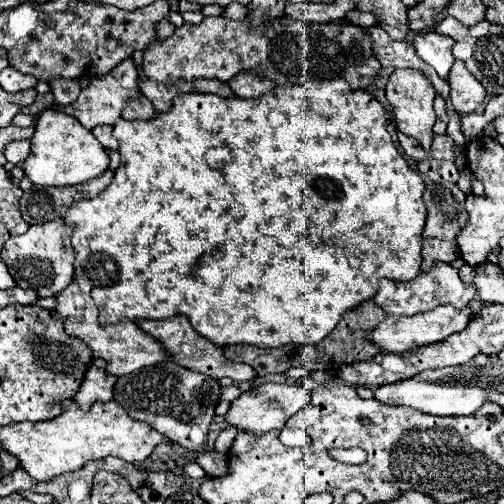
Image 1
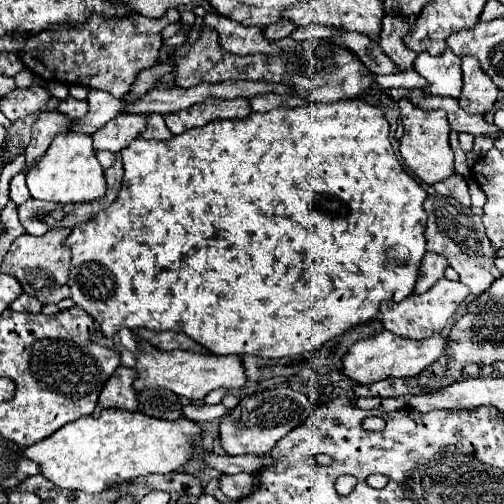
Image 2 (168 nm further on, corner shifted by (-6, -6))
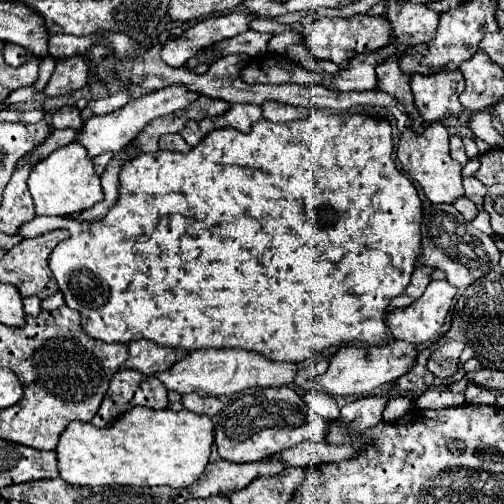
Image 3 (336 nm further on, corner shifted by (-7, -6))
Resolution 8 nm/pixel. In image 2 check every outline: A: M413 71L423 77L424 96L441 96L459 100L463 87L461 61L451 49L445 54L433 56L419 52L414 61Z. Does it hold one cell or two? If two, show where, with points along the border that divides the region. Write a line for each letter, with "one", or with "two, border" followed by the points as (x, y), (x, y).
A: one

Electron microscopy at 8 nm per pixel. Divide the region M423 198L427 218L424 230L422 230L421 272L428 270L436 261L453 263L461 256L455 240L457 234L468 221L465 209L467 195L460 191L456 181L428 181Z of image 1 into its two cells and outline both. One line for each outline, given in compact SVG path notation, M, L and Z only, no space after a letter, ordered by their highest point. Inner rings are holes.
M428 181L423 198L427 210L426 223L422 230L423 238L437 237L455 242L457 234L468 221L465 209L467 195L460 191L456 181Z
M437 237L423 238L421 249L421 272L428 270L436 261L453 263L460 257L458 245Z

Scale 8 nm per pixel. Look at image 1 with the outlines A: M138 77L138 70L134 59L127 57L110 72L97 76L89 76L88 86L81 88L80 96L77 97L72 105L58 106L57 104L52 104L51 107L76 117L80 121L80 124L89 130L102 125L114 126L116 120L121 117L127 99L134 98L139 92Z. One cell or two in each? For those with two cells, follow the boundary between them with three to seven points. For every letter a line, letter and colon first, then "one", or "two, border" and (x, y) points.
A: one

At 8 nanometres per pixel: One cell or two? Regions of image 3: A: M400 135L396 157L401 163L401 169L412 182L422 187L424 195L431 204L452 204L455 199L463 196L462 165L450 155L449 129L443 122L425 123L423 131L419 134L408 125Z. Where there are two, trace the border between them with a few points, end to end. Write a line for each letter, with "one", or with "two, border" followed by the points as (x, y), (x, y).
A: one

